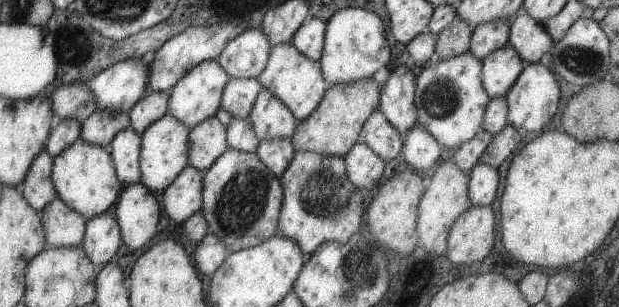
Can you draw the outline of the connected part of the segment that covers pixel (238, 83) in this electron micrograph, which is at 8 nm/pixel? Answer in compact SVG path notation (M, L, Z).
M230 78L224 87L222 107L233 118L247 118L261 88L258 78Z

